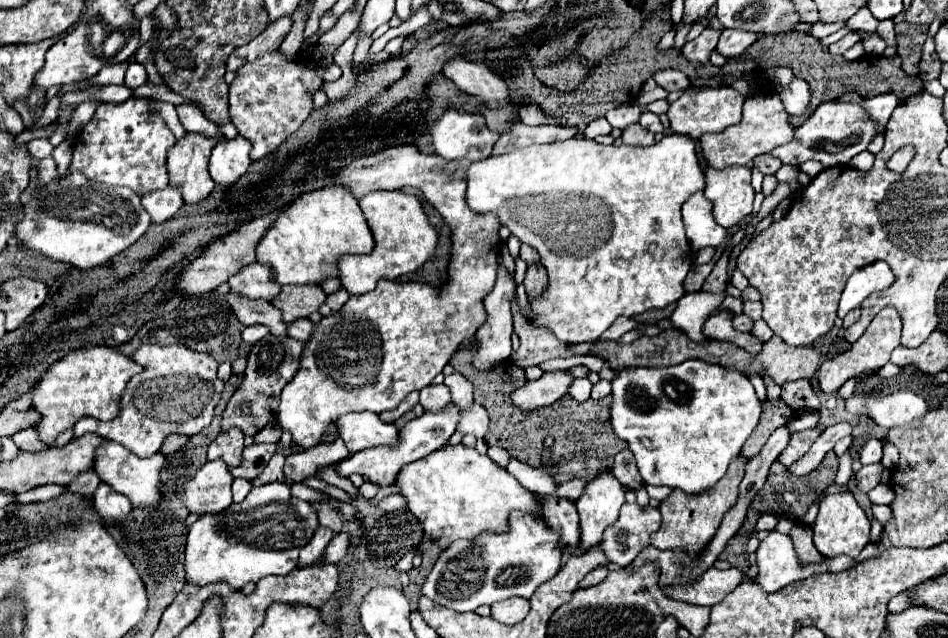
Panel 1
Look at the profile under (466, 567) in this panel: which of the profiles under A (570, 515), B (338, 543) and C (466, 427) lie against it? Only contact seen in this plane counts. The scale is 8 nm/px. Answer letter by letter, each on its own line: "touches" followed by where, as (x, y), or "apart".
A: touches (555, 530)
B: apart
C: apart

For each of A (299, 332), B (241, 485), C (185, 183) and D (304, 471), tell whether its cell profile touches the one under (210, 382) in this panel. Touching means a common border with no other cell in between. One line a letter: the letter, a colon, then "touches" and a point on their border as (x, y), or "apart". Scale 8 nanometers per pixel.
A: apart
B: apart
C: apart
D: apart

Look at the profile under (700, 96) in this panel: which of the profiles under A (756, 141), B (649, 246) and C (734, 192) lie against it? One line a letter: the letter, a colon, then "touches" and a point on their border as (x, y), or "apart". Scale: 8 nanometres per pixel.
A: touches (728, 126)
B: touches (685, 135)
C: apart

